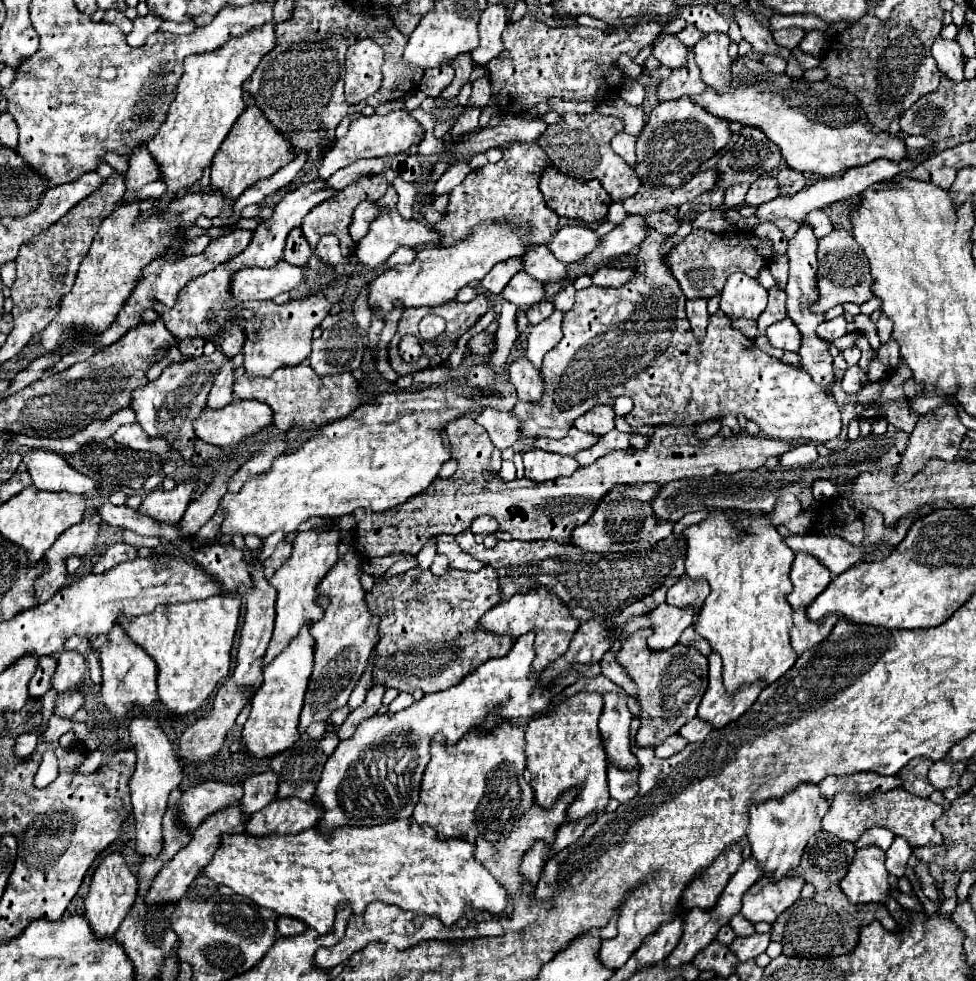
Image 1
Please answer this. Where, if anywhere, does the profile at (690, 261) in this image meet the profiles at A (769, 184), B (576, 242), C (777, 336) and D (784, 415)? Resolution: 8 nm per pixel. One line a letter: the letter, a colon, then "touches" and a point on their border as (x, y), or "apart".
A: apart
B: apart
C: apart
D: touches (674, 278)

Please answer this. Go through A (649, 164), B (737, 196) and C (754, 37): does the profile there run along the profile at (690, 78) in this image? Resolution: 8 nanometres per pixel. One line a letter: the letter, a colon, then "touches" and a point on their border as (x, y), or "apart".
A: touches (674, 99)
B: apart
C: apart

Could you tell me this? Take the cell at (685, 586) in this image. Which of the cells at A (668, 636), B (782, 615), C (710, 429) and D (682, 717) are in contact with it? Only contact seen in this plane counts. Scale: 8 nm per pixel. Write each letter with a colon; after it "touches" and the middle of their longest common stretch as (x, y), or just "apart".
A: touches (681, 607)
B: touches (700, 581)
C: apart
D: apart

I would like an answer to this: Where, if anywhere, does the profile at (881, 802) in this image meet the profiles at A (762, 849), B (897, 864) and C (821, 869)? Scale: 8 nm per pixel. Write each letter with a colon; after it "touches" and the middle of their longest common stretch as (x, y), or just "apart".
A: touches (824, 815)
B: touches (905, 839)
C: touches (837, 836)

